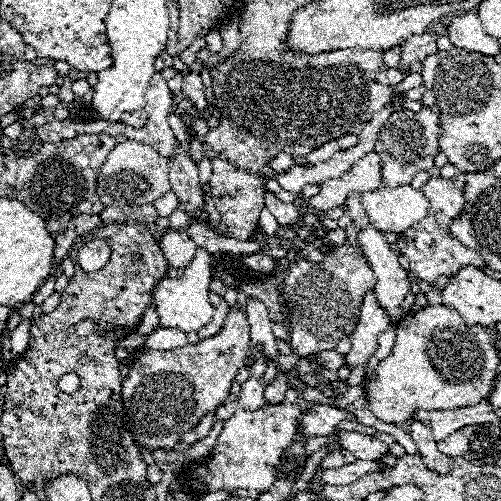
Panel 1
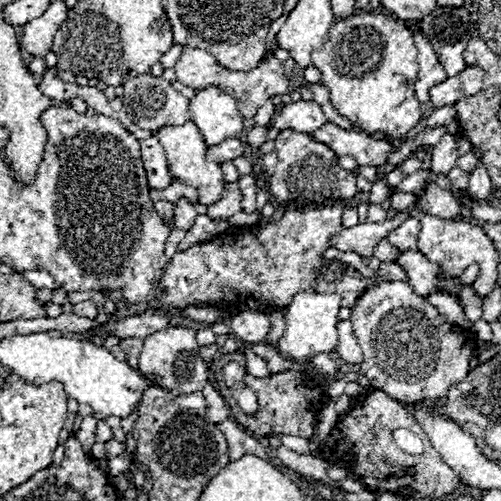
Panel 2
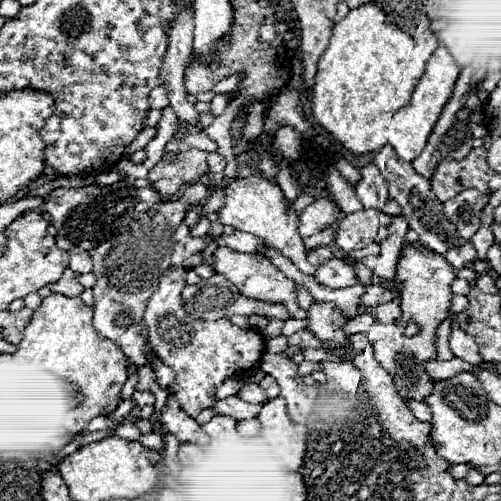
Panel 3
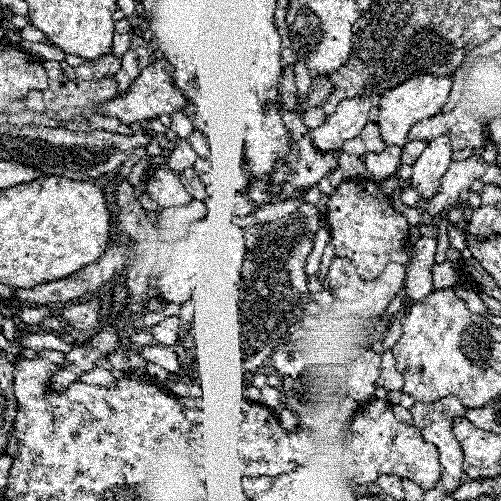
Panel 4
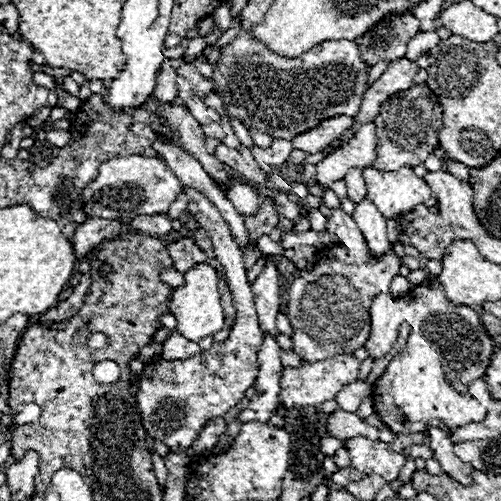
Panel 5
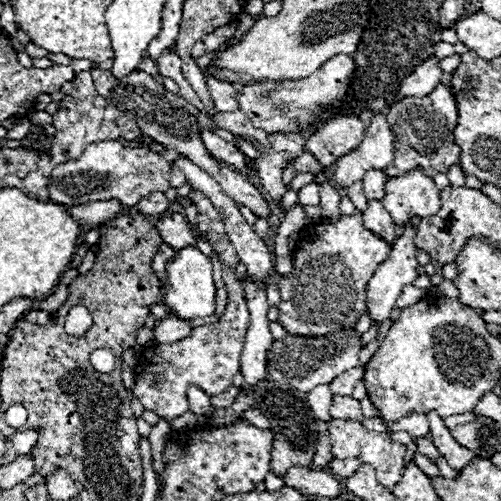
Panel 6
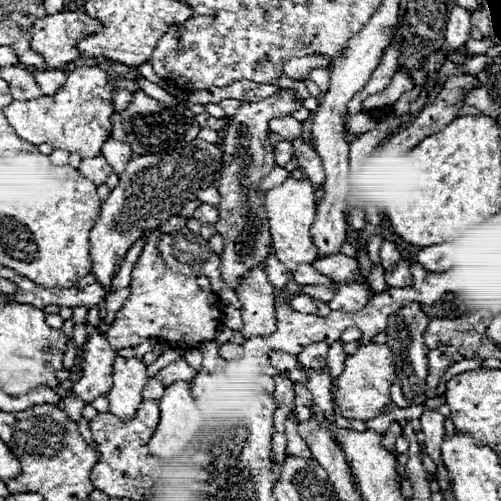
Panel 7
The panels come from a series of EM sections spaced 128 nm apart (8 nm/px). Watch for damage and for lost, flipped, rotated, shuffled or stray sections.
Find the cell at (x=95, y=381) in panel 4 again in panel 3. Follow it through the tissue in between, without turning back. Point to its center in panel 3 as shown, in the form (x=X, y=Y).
(x=157, y=99)

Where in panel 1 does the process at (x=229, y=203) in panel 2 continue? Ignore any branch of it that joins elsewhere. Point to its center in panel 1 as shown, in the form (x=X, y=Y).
(x=289, y=215)

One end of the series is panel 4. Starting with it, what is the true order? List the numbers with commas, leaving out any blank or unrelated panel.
4, 7, 3, 6, 5, 1, 2

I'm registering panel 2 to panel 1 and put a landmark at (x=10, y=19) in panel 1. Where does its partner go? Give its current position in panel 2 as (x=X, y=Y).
(x=14, y=486)

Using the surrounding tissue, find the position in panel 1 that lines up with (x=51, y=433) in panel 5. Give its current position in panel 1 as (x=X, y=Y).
(x=41, y=420)

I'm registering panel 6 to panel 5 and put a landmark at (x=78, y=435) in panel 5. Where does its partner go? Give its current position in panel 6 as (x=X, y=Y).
(x=68, y=422)

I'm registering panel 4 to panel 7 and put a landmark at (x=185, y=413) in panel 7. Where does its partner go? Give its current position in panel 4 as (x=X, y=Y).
(x=391, y=125)

